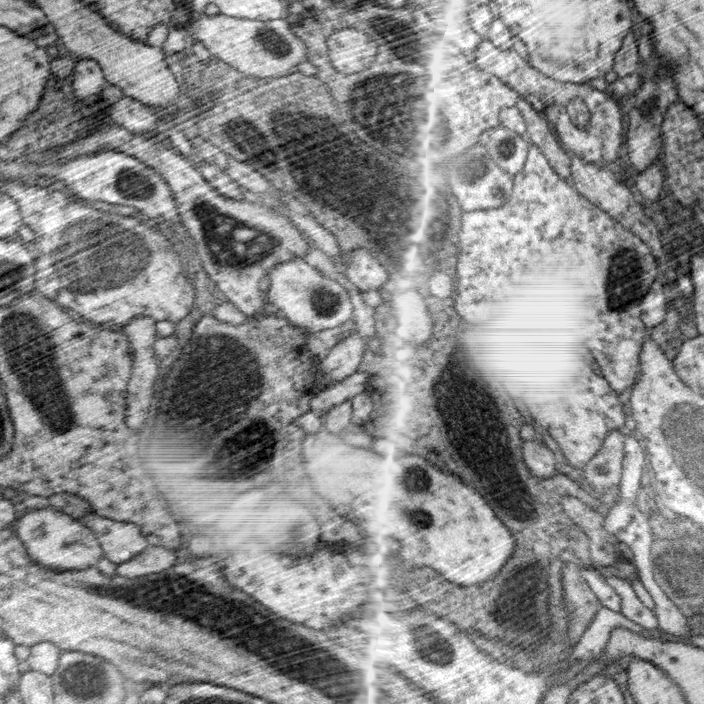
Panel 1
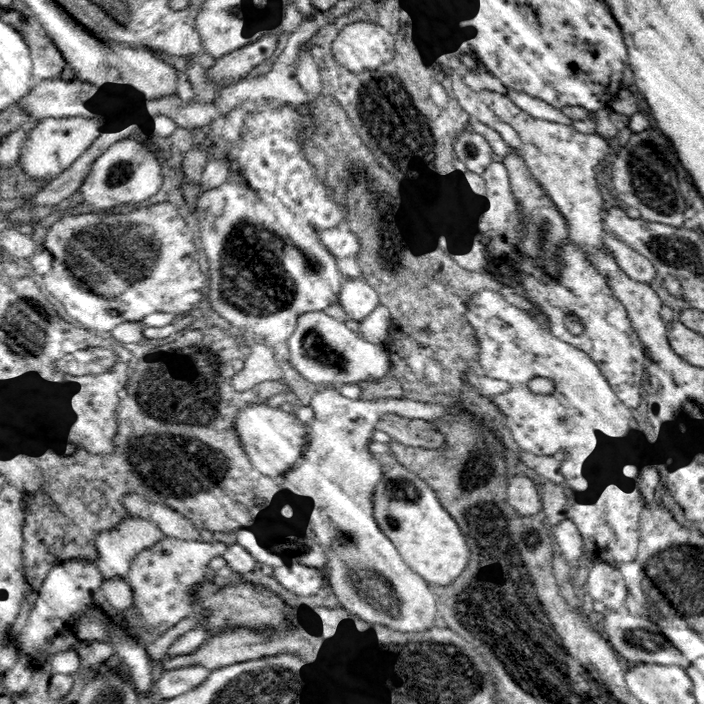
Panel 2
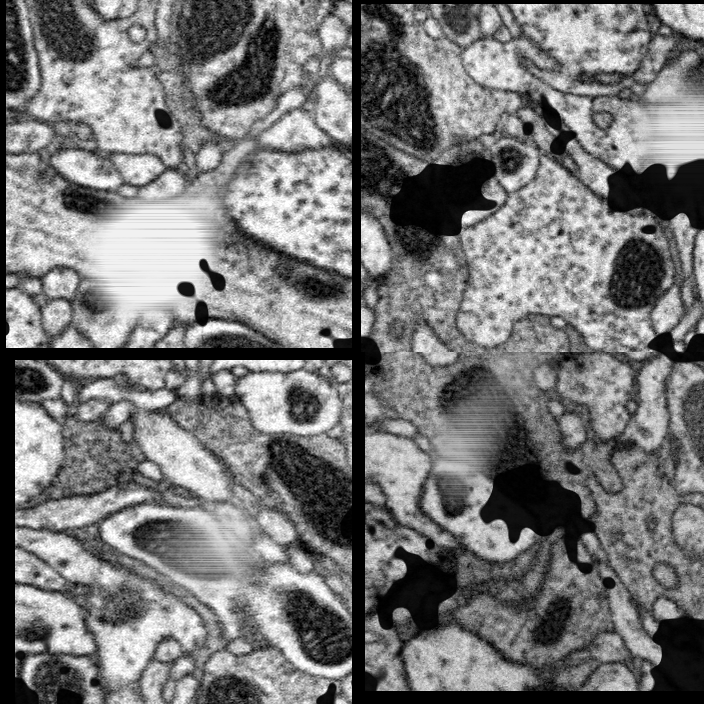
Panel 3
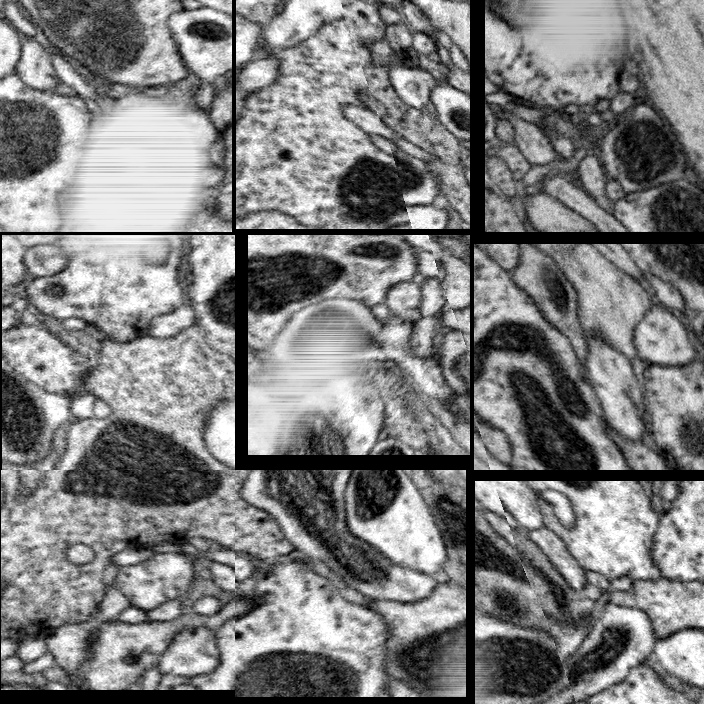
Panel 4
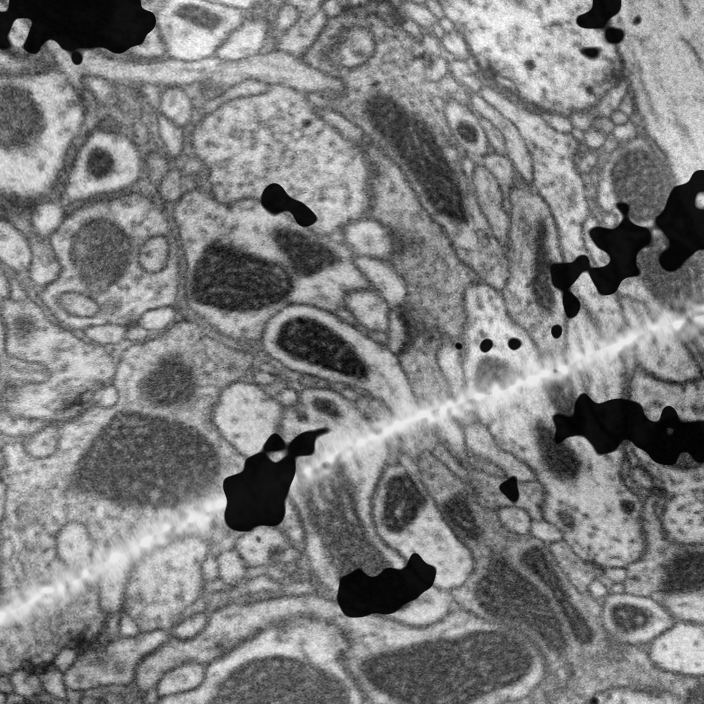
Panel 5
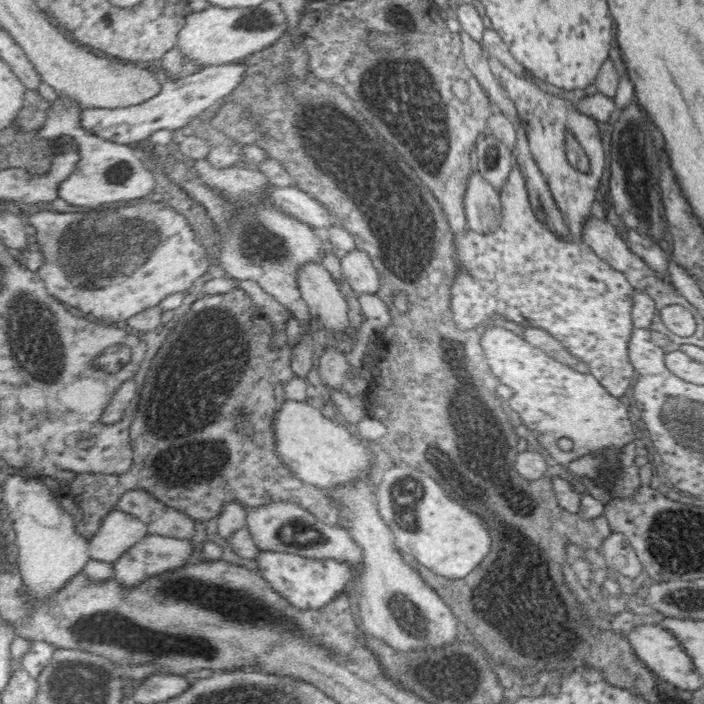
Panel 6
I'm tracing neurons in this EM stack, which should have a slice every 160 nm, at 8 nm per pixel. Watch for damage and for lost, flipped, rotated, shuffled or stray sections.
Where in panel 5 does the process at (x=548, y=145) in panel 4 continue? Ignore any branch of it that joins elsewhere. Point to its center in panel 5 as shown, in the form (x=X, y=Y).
(x=517, y=150)

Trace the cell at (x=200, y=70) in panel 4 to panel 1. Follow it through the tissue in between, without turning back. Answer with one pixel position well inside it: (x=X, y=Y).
(x=259, y=48)

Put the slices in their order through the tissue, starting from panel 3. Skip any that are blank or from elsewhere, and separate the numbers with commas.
3, 1, 6, 2, 5, 4

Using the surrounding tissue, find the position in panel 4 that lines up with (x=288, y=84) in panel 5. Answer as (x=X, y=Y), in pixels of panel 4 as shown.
(x=315, y=101)

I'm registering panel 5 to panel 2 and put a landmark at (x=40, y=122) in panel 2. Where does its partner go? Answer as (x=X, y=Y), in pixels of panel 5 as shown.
(x=6, y=92)

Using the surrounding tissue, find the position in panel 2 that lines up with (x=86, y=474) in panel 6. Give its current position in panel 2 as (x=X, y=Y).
(x=89, y=461)

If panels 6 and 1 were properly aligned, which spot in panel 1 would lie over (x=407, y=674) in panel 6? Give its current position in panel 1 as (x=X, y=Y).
(x=410, y=680)

